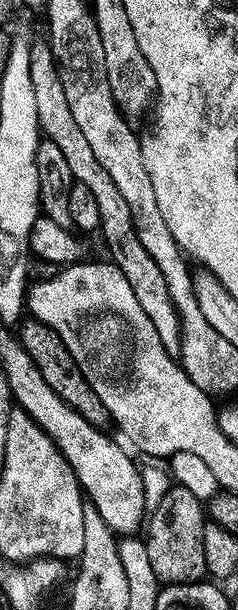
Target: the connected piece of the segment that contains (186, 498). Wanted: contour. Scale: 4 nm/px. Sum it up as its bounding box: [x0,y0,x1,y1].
[146,486,206,585]

